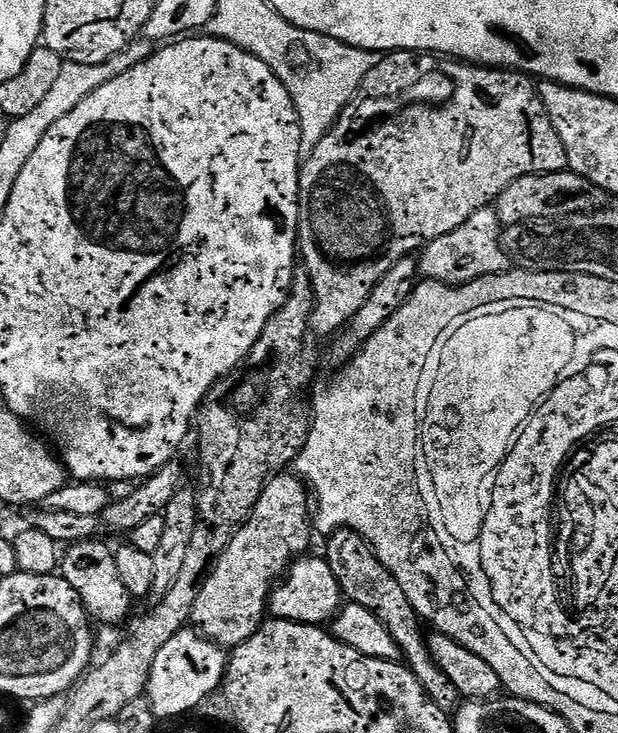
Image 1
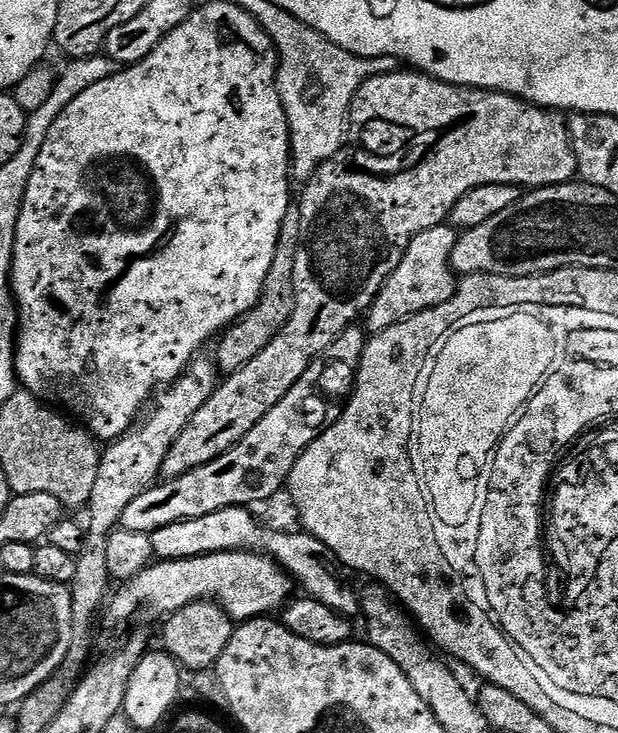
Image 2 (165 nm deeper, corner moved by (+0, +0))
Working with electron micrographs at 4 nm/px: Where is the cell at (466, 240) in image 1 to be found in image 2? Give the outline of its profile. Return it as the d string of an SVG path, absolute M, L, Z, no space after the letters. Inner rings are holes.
M445 222L430 230L422 230L422 234L418 234L418 238L410 242L402 262L398 262L394 274L386 278L386 282L380 287L380 293L368 307L366 328L369 333L375 334L401 324L406 318L422 310L442 306L442 302L450 302L450 298L454 298L458 276L452 271L452 251L457 237L457 229Z

